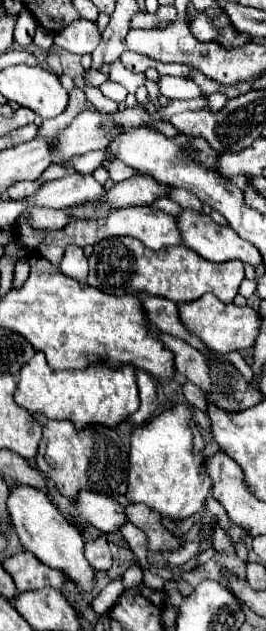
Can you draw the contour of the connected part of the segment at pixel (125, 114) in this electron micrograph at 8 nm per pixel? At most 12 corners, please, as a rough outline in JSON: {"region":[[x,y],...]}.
{"region":[[126,109],[112,115],[120,127],[140,127],[154,119],[144,109]]}

